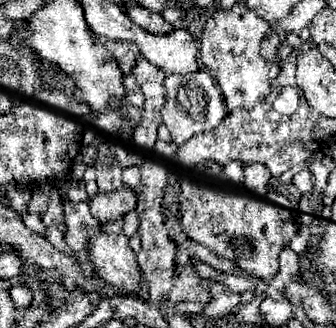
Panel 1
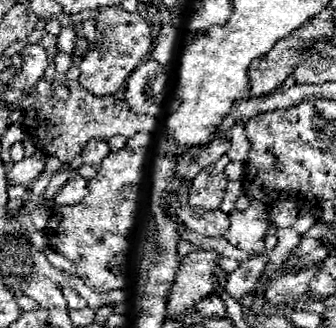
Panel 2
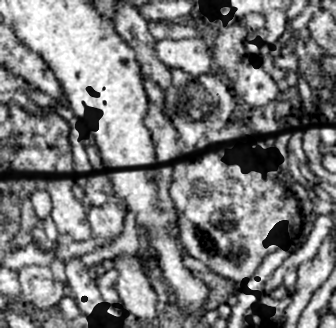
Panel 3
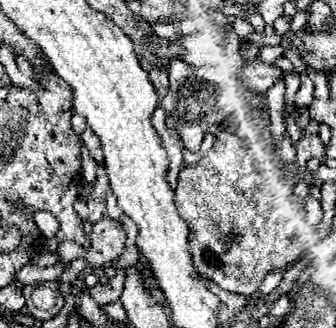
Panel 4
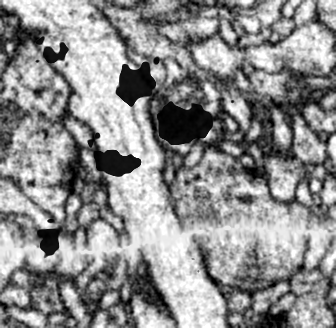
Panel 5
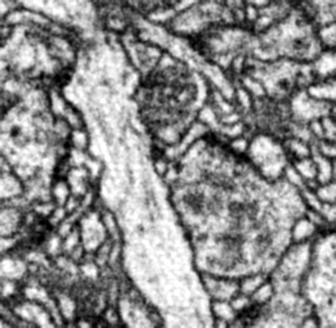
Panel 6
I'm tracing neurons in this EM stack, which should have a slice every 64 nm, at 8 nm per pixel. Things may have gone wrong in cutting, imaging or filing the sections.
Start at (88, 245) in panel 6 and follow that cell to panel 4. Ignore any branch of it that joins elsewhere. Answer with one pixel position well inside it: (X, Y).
(109, 238)

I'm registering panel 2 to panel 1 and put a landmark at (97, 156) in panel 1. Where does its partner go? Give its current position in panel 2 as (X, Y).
(223, 170)

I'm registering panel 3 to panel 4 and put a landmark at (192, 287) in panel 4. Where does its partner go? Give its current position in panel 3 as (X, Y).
(188, 274)

